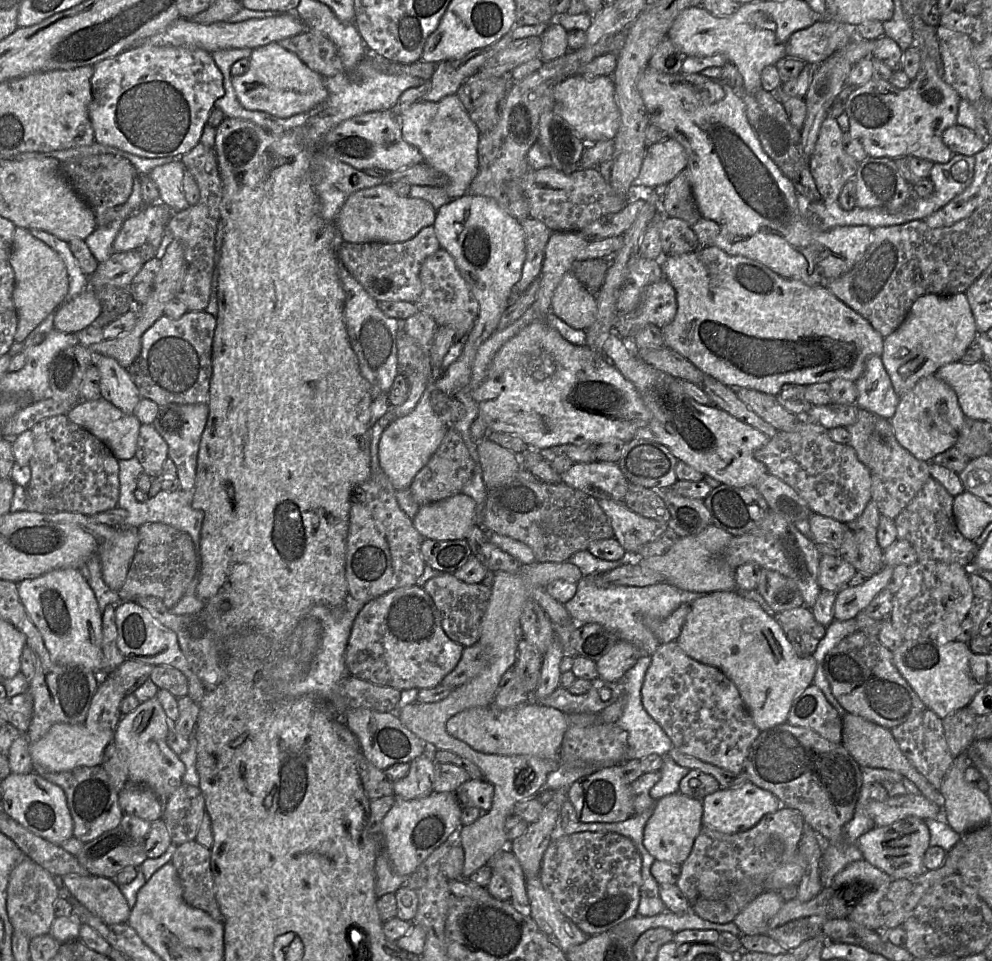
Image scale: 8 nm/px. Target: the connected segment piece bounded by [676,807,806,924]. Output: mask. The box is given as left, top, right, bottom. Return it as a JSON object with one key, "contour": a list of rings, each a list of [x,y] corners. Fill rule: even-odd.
{"contour":[[[781,807],[765,815],[754,827],[744,832],[724,834],[702,827],[689,857],[680,865],[681,874],[676,883],[690,904],[690,911],[713,923],[725,924],[763,893],[762,880],[798,853],[798,844],[806,828],[803,816],[795,809]]]}

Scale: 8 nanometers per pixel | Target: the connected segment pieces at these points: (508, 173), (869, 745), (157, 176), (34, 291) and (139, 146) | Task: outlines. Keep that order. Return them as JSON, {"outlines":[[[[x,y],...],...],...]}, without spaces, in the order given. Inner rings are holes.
{"outlines":[[[[616,33],[602,36],[592,46],[569,50],[563,56],[544,64],[519,82],[514,82],[502,102],[495,127],[481,134],[478,145],[478,174],[467,194],[494,199],[499,206],[518,221],[530,218],[529,200],[525,192],[525,175],[531,169],[527,155],[539,136],[539,120],[543,113],[554,109],[554,88],[566,78],[575,75],[583,65],[594,58],[611,52]]],[[[847,713],[842,717],[842,745],[860,767],[892,770],[902,775],[903,778],[905,777],[911,781],[919,788],[923,796],[942,809],[943,817],[944,796],[940,790],[930,784],[905,757],[894,739],[891,730],[870,722],[860,716]]],[[[180,160],[155,167],[148,175],[159,191],[159,203],[172,212],[180,212],[190,207],[183,191],[185,167]]],[[[16,227],[13,236],[10,264],[14,270],[13,302],[18,317],[15,342],[23,342],[65,298],[69,289],[69,276],[60,255],[43,241],[34,237],[29,229]]],[[[148,44],[136,45],[117,56],[95,64],[93,67],[94,73],[91,78],[92,101],[90,104],[90,118],[94,128],[94,142],[115,147],[142,158],[180,158],[190,152],[201,142],[202,133],[205,126],[208,124],[210,112],[216,106],[216,101],[225,94],[223,75],[216,65],[212,53],[203,49],[159,47]]]]}

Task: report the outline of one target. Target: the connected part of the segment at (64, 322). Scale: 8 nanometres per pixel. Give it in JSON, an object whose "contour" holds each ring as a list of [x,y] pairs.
{"contour":[[[87,289],[57,312],[54,328],[64,333],[80,332],[94,323],[101,312],[101,304],[95,293]]]}

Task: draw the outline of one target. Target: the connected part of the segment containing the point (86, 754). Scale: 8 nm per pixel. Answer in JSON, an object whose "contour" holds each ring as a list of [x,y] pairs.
{"contour":[[[57,723],[38,741],[29,745],[29,754],[33,762],[48,772],[66,772],[77,767],[101,765],[104,749],[113,742],[113,738],[114,730],[90,731],[83,723]]]}

